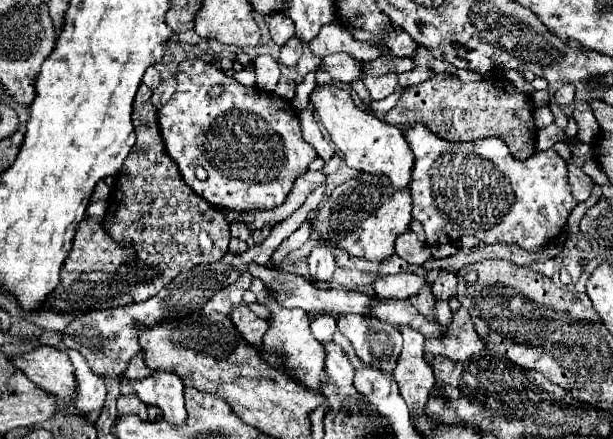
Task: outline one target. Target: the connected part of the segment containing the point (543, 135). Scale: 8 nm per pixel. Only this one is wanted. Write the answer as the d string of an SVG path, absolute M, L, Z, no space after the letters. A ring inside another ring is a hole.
M550 124L550 126L544 126L544 128L538 128L538 150L548 150L552 148L552 144L556 142L566 142L564 134L562 134L562 128L558 128L556 124Z

